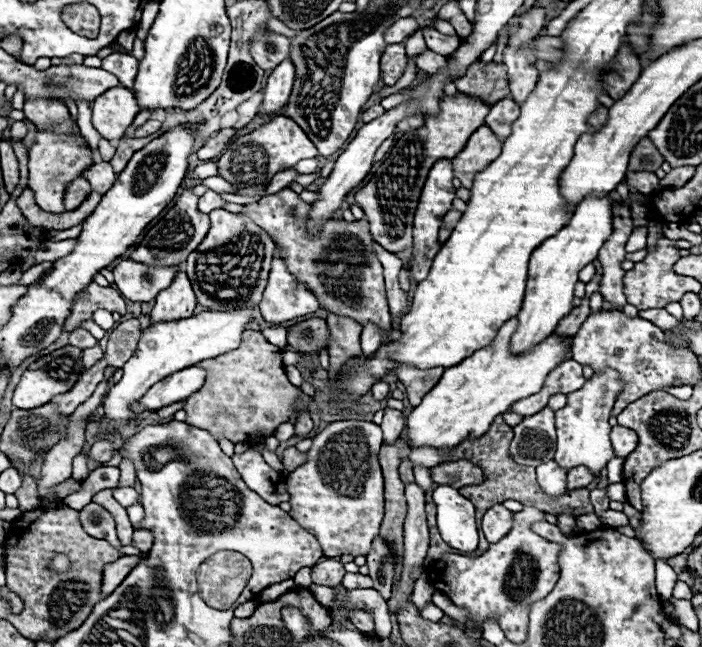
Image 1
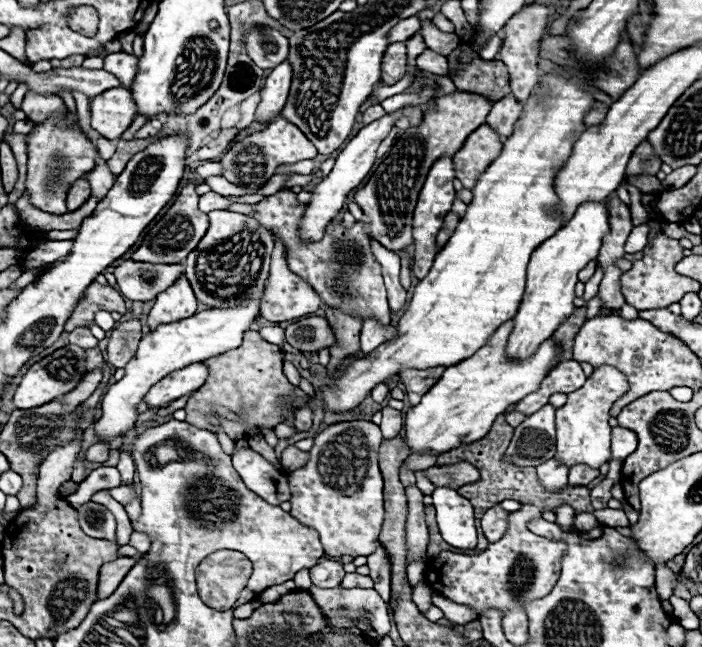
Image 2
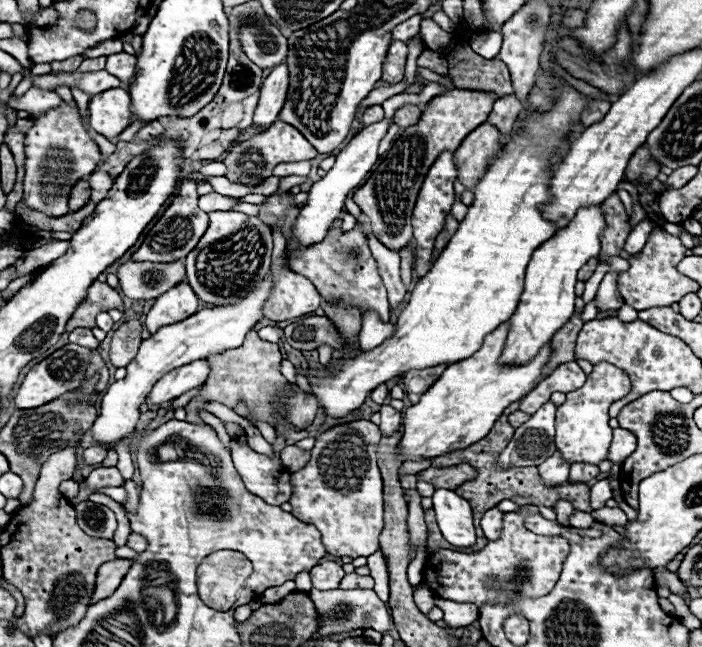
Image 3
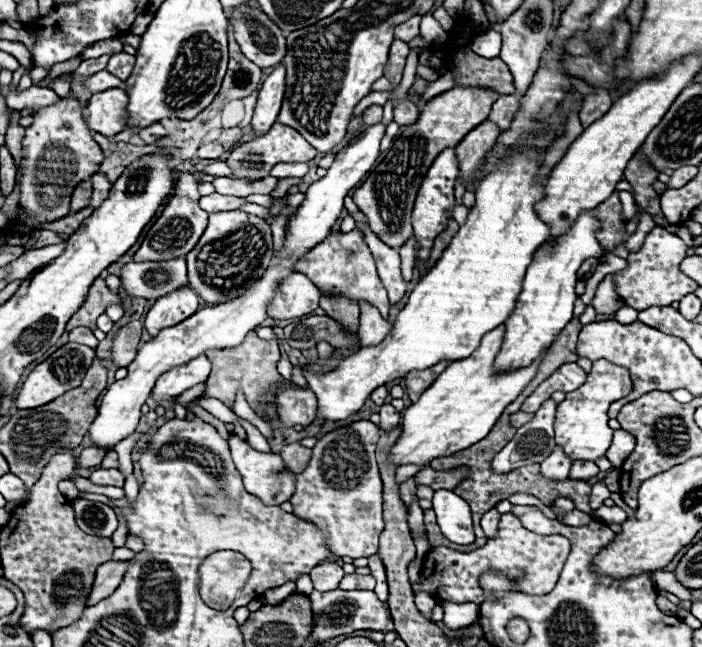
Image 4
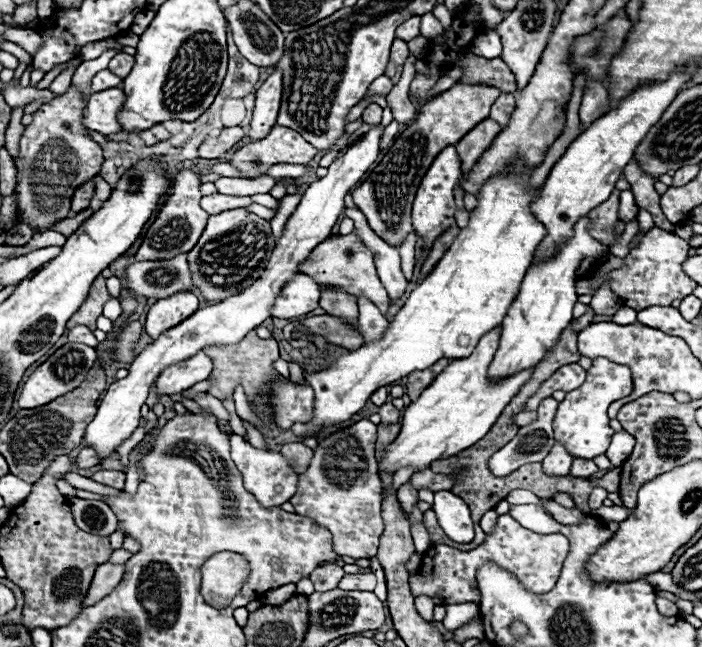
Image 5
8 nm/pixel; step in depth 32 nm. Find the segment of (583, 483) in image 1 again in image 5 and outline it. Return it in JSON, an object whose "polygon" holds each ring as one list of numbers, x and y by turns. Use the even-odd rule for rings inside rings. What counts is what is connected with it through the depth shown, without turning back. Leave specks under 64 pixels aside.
{"polygon":[[574,460,570,474,576,478,592,478,598,472,598,466,592,460]]}

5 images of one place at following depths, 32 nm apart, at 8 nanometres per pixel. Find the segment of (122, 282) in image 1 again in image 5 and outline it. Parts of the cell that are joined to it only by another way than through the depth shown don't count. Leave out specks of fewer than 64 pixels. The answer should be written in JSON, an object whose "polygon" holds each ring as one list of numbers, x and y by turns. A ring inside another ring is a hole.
{"polygon":[[176,256,172,260,160,260,160,262,134,262,134,264,126,266,124,282,126,282,126,288,130,290,130,294,156,298,156,300,160,296,172,296,172,292,182,292,184,288,192,290,192,278,188,272,186,256]]}

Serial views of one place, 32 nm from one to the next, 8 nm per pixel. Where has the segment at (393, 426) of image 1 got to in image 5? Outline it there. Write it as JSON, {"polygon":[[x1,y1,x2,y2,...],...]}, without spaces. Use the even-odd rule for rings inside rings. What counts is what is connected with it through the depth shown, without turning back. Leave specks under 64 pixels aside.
{"polygon":[[390,402,382,404,378,414,382,416,382,424,396,424,396,422,400,420,400,410,396,410,396,408,394,408]]}

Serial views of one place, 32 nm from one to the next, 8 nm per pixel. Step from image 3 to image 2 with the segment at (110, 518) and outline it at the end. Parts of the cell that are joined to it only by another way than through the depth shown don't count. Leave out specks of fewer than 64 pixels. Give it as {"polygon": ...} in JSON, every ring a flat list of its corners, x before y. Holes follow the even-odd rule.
{"polygon":[[88,502,78,508,78,520,84,532,92,538,104,538,116,544,116,520,110,510,106,510,102,504]]}

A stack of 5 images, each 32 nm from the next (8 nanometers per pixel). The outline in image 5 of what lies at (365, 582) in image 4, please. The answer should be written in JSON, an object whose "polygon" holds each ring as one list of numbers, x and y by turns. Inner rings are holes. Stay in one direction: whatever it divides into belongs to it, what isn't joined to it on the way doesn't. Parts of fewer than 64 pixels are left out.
{"polygon":[[346,574,338,586,342,590,374,590,376,576,372,576,372,574]]}

